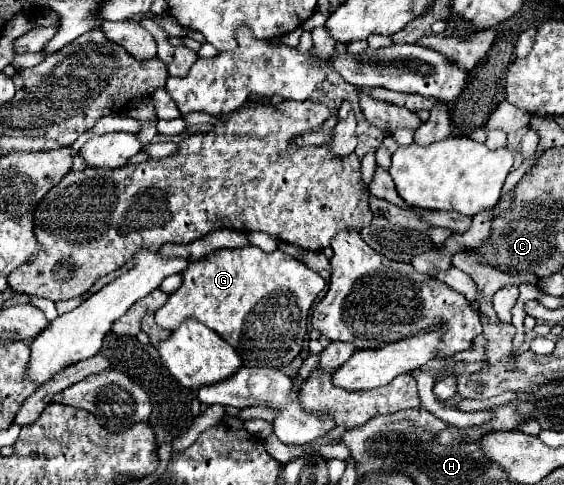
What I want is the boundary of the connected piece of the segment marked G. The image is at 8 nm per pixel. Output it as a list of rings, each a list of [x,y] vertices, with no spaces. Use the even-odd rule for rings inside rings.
[[[251,244],[239,250],[215,250],[201,260],[189,262],[189,268],[181,276],[183,286],[169,296],[165,306],[157,310],[155,322],[173,332],[183,320],[195,318],[225,338],[241,356],[243,366],[287,366],[303,348],[309,310],[319,292],[325,288],[325,280],[297,258],[281,250],[263,252]]]

